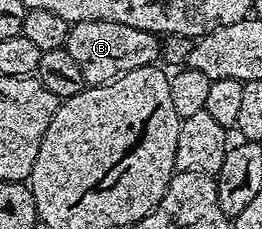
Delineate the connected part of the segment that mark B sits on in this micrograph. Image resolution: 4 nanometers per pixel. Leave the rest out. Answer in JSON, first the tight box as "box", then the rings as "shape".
{"box":[64,20,162,86],"shape":[[[84,20],[71,25],[64,49],[76,60],[80,72],[84,72],[87,86],[107,86],[120,76],[128,76],[128,72],[136,72],[136,68],[155,65],[162,42],[159,35],[144,28],[128,28],[128,24],[112,20]]]}

